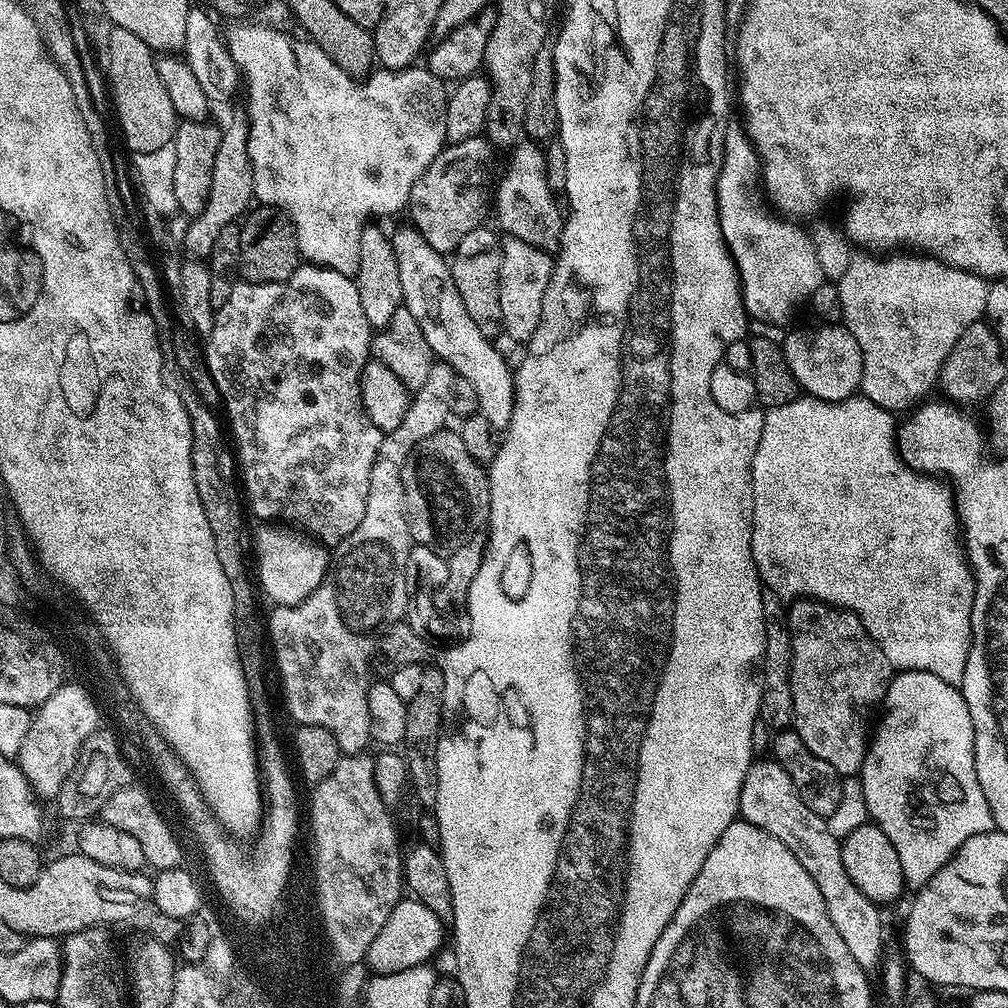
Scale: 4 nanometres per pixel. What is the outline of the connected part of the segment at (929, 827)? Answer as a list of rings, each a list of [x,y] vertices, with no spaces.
[[[902,670],[893,677],[882,706],[881,718],[883,712],[884,716],[881,722],[879,719],[871,733],[868,753],[864,755],[864,765],[860,767],[858,773],[858,782],[862,786],[862,794],[866,798],[871,823],[876,824],[882,830],[882,834],[886,834],[886,838],[890,838],[890,843],[898,854],[898,862],[902,862],[905,885],[909,889],[919,890],[925,888],[932,881],[934,874],[938,874],[938,870],[942,870],[942,866],[946,866],[946,862],[950,862],[950,858],[967,840],[983,832],[993,831],[992,811],[986,802],[986,794],[982,794],[982,786],[978,782],[978,774],[976,773],[973,720],[970,718],[969,707],[966,706],[963,693],[955,685],[943,682],[942,678],[930,674],[928,671]]]

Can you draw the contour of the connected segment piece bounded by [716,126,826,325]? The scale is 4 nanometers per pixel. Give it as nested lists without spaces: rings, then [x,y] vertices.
[[[730,126],[724,131],[724,161],[720,167],[720,176],[716,180],[716,209],[718,210],[718,222],[722,230],[722,238],[726,242],[728,252],[736,263],[736,273],[740,276],[740,289],[744,299],[744,311],[749,317],[760,323],[787,325],[792,311],[799,300],[807,301],[818,286],[826,283],[822,274],[822,266],[818,266],[816,248],[812,244],[811,235],[799,228],[799,223],[785,218],[770,210],[769,205],[763,199],[755,196],[758,192],[758,181],[762,176],[760,155],[752,140],[743,127]]]

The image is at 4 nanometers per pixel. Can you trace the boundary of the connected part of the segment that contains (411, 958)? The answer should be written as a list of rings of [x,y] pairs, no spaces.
[[[401,898],[390,910],[390,918],[386,918],[386,926],[378,930],[374,942],[370,942],[370,950],[366,957],[366,964],[377,976],[398,974],[398,970],[419,968],[432,962],[436,951],[446,944],[446,924],[429,906],[413,898]]]

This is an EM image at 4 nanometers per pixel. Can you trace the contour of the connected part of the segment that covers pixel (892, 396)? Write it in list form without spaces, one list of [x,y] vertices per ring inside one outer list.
[[[923,254],[860,255],[853,258],[850,270],[836,284],[842,298],[842,324],[854,334],[862,350],[860,392],[887,412],[900,414],[903,408],[919,405],[929,395],[927,392],[937,387],[940,371],[950,350],[954,350],[954,342],[962,338],[966,326],[978,322],[986,313],[989,281]]]

